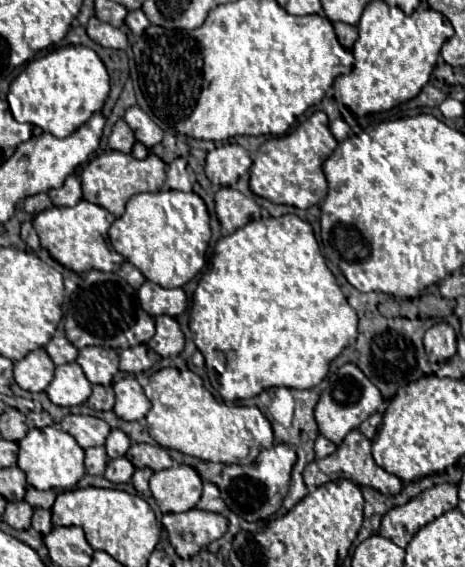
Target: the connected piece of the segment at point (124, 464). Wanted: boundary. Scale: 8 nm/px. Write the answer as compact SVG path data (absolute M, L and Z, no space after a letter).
M121 456L121 458L115 458L115 460L111 460L111 462L107 464L105 478L107 478L109 482L123 484L123 482L129 482L129 480L131 480L133 472L135 472L135 466L133 466L125 456Z

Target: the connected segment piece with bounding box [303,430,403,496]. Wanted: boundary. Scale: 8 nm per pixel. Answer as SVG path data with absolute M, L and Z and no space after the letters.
M353 430L345 436L345 440L339 444L337 452L327 456L327 458L321 458L321 460L313 460L311 464L307 464L307 468L303 470L303 478L305 478L305 484L309 490L325 484L325 482L335 482L335 480L351 480L359 486L371 486L375 490L379 490L381 494L385 496L395 496L401 492L403 484L397 476L385 472L383 468L379 468L371 456L371 440L365 438L359 430Z

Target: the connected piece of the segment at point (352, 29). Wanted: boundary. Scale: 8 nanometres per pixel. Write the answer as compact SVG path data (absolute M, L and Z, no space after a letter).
M335 22L333 28L335 28L335 34L337 34L341 46L351 50L355 40L357 40L357 26L351 26L351 24L345 24L345 22Z

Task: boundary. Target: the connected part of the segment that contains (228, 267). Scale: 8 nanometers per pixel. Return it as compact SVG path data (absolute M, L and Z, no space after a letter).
M285 214L281 218L261 218L261 220L253 220L249 224L245 224L243 228L239 228L237 232L223 236L217 246L215 246L215 258L211 262L211 268L201 276L199 286L195 290L193 296L193 306L191 306L191 320L189 320L189 328L193 332L193 340L195 346L201 350L205 358L206 371L211 382L211 386L223 396L225 402L229 400L243 400L243 398L253 398L257 396L261 390L273 388L273 386L285 386L285 388L313 388L317 386L329 372L329 364L343 352L345 346L353 344L357 340L357 312L349 306L347 298L343 296L341 288L335 282L335 276L331 274L331 270L325 264L325 258L319 250L317 240L313 238L313 228L309 226L309 222L301 220L295 214Z

